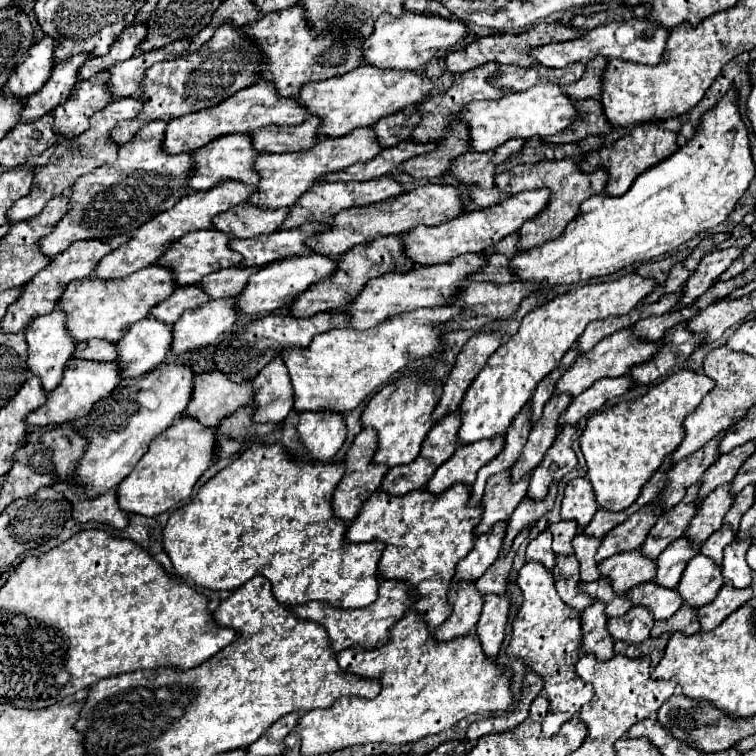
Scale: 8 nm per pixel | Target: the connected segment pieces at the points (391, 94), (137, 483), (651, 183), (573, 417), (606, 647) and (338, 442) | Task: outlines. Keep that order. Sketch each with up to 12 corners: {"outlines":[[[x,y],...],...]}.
{"outlines":[[[363,64],[297,102],[339,138],[419,104],[433,82]],[[181,418],[117,486],[119,508],[159,516],[213,464],[215,428]],[[729,94],[689,144],[559,238],[521,282],[577,284],[725,222],[755,176]],[[631,376],[601,378],[573,398],[559,426],[577,424],[611,396],[635,386]],[[605,604],[583,610],[583,652],[599,660],[615,654]],[[301,412],[299,436],[315,460],[347,438],[339,412]]]}

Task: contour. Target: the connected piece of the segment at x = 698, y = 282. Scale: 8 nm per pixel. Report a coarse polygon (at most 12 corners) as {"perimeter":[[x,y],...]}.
{"perimeter":[[743,248],[709,252],[683,286],[693,304],[743,254]]}

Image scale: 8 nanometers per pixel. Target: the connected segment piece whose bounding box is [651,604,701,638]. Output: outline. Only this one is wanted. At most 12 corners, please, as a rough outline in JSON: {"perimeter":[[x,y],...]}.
{"perimeter":[[683,604],[671,618],[655,622],[651,638],[663,632],[699,632],[697,610]]}

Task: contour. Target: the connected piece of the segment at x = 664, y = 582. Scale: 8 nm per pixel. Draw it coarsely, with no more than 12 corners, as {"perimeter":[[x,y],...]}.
{"perimeter":[[681,536],[657,558],[655,582],[675,588],[699,548]]}

